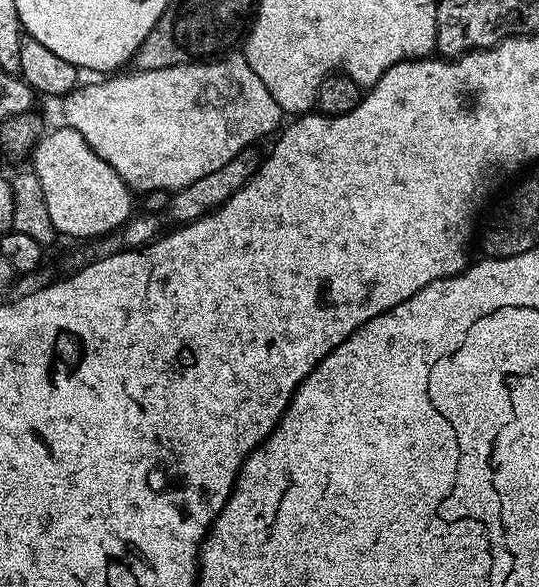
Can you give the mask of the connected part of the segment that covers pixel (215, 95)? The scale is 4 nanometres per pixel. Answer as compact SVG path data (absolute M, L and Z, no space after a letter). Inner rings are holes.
M236 55L233 61L228 60L213 59L210 61L198 61L191 65L162 67L162 71L132 71L129 77L116 75L111 79L101 80L104 81L101 85L88 85L85 89L77 87L63 98L62 104L64 104L65 117L63 120L68 127L74 128L75 131L82 135L82 138L86 139L97 155L114 167L114 171L122 177L132 191L141 189L144 195L149 195L159 189L177 191L186 188L188 184L195 183L204 175L209 175L212 171L217 171L218 168L225 166L239 152L254 146L253 144L259 137L264 137L267 133L272 132L272 134L275 134L281 128L280 117L282 118L282 110L278 107L278 103L274 103L274 95L270 95L270 91L266 91L266 83L262 83L262 79L258 79L258 75L254 75L254 71L248 66L248 62L244 60L243 56Z

